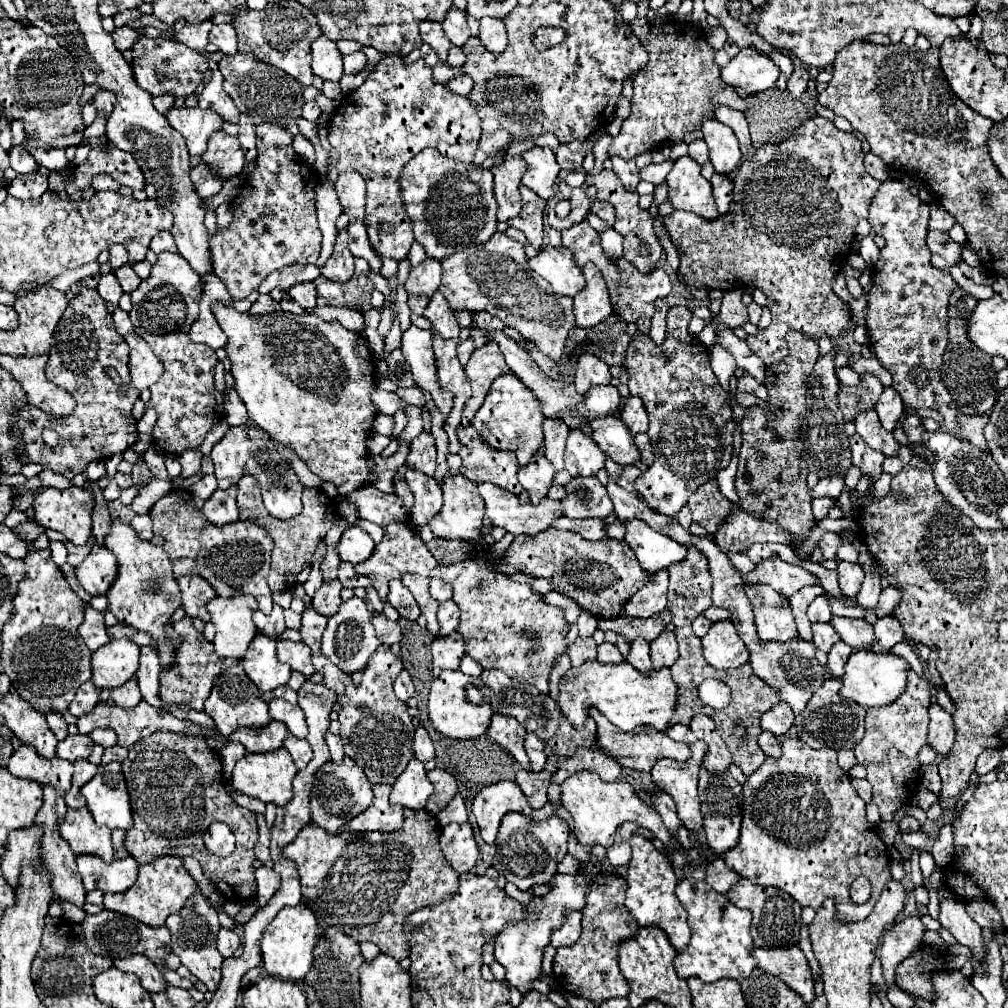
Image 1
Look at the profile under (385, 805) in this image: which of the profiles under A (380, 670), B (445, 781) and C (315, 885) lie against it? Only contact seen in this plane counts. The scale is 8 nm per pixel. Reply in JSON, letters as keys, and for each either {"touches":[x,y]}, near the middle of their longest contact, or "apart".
{"A":{"touches":[382,783]},"B":"apart","C":{"touches":[379,830]}}

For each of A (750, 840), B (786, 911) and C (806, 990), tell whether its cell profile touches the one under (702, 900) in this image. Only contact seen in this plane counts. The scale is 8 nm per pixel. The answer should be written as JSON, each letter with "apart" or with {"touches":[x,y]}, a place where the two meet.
{"A":"apart","B":{"touches":[748,910]},"C":{"touches":[754,957]}}

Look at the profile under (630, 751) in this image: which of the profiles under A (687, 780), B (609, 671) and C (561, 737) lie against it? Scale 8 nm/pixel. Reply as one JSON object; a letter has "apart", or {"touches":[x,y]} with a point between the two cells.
{"A":{"touches":[673,759]},"B":{"touches":[617,726]},"C":{"touches":[595,730]}}

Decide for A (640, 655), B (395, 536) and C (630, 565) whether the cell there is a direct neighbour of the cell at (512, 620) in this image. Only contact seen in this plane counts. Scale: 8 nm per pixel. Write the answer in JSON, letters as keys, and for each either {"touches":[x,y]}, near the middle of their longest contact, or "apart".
{"A":"apart","B":{"touches":[434,568]},"C":{"touches":[498,570]}}

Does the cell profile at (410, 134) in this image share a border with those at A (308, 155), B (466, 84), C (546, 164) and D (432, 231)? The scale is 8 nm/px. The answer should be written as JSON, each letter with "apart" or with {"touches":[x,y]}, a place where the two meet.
{"A":"apart","B":{"touches":[455,91]},"C":"apart","D":{"touches":[400,179]}}

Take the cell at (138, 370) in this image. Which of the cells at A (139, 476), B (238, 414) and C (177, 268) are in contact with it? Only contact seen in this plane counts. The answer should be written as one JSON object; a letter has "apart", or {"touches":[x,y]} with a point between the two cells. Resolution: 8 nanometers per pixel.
{"A":"apart","B":"apart","C":{"touches":[154,354]}}

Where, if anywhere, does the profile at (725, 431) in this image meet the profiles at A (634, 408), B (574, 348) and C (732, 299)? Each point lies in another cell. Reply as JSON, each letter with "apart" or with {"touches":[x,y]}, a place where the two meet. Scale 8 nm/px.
{"A":{"touches":[644,408]},"B":{"touches":[626,350]},"C":"apart"}

